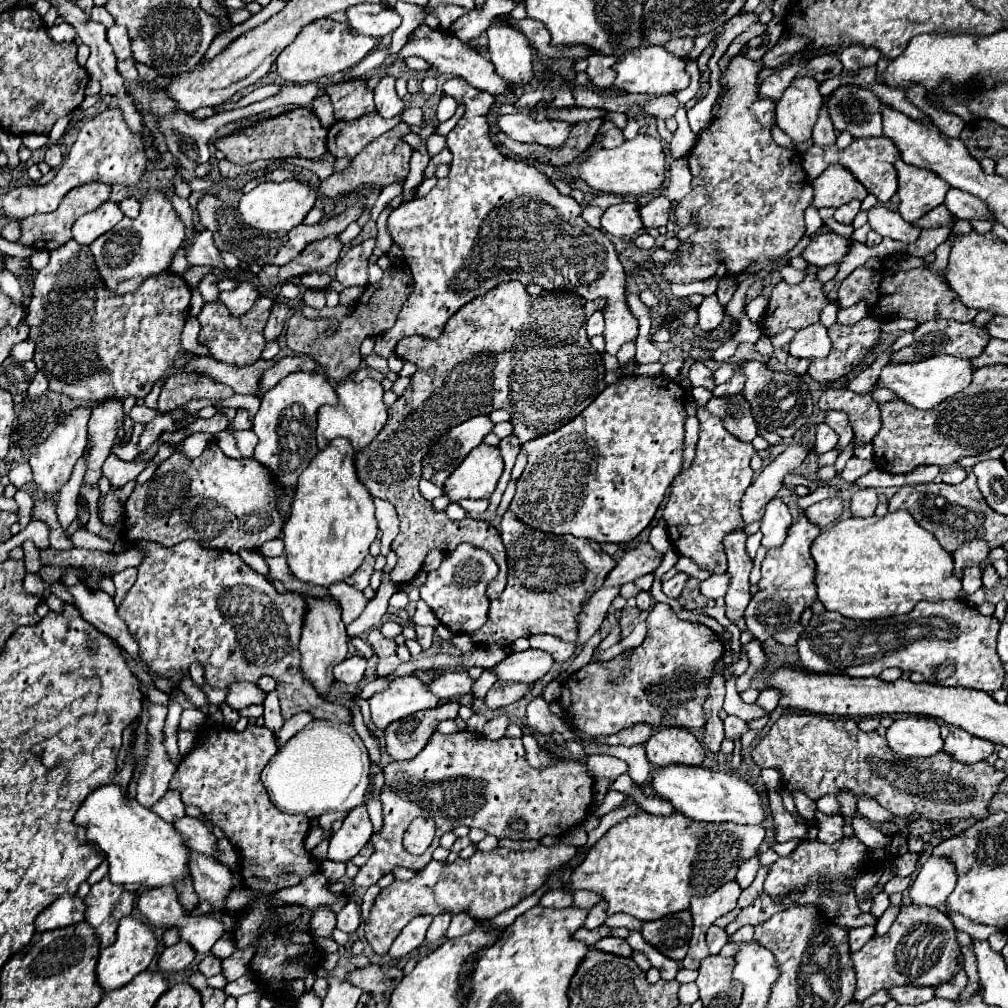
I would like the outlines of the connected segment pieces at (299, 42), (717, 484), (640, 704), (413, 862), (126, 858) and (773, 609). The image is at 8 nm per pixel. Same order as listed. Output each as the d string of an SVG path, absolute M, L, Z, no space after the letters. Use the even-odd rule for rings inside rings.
M328 18L316 20L316 22L310 22L308 26L304 26L298 32L296 40L288 48L282 50L282 54L276 58L276 70L286 82L308 84L322 76L332 76L336 72L356 66L378 44L380 44L380 38L356 34L346 24L332 22Z
M692 388L692 396L698 404L696 416L700 420L696 456L690 468L674 478L670 486L670 498L664 508L664 520L678 554L692 558L698 566L710 570L712 574L724 574L728 564L722 538L728 534L728 530L744 528L744 520L740 518L740 498L752 484L754 470L750 468L750 458L754 454L754 448L752 444L734 438L722 426L720 418L706 410L706 402L712 398L712 392L704 388Z
M656 604L648 614L648 636L642 646L634 648L634 654L628 658L614 658L610 662L590 662L574 676L562 682L562 708L572 718L572 724L588 734L616 734L634 724L648 724L652 728L658 726L680 726L680 728L704 728L706 714L704 702L708 698L708 688L704 684L706 676L710 678L716 670L718 660L724 654L724 646L718 640L716 632L712 632L702 622L682 620L678 618L668 604Z
M468 730L450 736L436 732L432 742L428 742L416 758L390 762L382 772L384 828L380 834L372 836L376 852L354 878L356 888L376 884L396 866L422 870L432 860L440 836L458 826L482 828L500 840L540 840L542 836L562 836L572 826L584 822L592 804L594 778L588 774L584 764L558 756L558 762L550 766L532 768L526 760L526 750L520 738L504 736L500 740L486 740ZM416 816L428 816L436 824L432 846L422 856L412 856L402 848L402 834ZM514 818L522 818L528 824L524 832L510 830L508 822Z
M106 784L96 788L80 804L74 814L74 824L86 828L88 842L96 844L110 864L110 880L114 884L142 884L144 888L156 886L174 886L178 880L188 874L190 848L184 844L176 828L156 814L150 808L140 806L136 800L124 794L118 784Z
M804 512L792 526L788 528L788 536L780 548L770 548L762 562L762 578L758 582L758 592L752 596L748 608L744 610L744 620L748 630L760 640L768 640L774 632L788 630L796 622L800 622L800 614L806 606L810 606L816 598L814 570L816 562L810 554L812 540L820 534L820 528L812 524Z

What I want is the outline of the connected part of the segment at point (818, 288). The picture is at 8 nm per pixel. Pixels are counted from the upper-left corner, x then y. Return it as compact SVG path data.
M808 266L806 268L806 278L800 284L788 284L788 282L780 282L774 286L772 296L770 296L770 306L764 312L764 332L768 336L774 336L786 328L794 328L794 330L802 330L810 324L816 324L820 320L820 312L822 308L832 302L826 294L824 294L824 284L816 278L818 276L818 268L816 266Z

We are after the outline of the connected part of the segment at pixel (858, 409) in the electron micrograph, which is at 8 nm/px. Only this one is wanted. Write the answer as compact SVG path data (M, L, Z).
M828 388L820 396L820 408L844 410L854 428L856 444L870 442L880 430L880 408L872 400L872 394L860 396L848 388Z

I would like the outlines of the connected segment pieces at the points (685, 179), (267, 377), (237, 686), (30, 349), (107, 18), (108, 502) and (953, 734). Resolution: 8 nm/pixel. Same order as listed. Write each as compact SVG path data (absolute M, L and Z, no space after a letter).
M680 158L674 160L668 168L670 178L668 178L668 186L662 190L662 196L668 198L671 202L680 201L688 192L690 192L690 168L688 168L688 160Z
M296 354L296 356L288 356L288 358L282 358L278 360L272 370L268 370L268 374L264 374L262 382L260 382L260 390L266 392L268 388L276 386L284 376L292 374L292 372L300 372L300 370L314 370L316 368L316 362L308 356L302 356L302 354Z
M234 682L230 688L228 688L228 696L226 696L226 702L234 708L234 710L242 710L250 704L262 704L264 702L264 692L254 686L254 684L248 684L248 682Z
M30 338L24 340L22 344L18 344L18 346L12 348L10 356L16 358L16 360L32 360L32 356L34 356L34 342Z
M94 6L94 10L92 10L90 18L94 18L94 20L96 20L96 22L100 22L100 24L104 24L106 28L110 28L110 26L114 24L114 18L106 12L106 8L98 8L98 6Z
M128 482L122 488L110 488L110 492L106 496L100 496L98 502L98 516L104 524L114 526L116 522L122 520L122 506L126 504L128 496L132 494L132 490L136 488L136 482Z
M952 728L948 738L944 740L944 750L960 762L980 762L986 760L994 752L994 744L990 740L968 734L962 728Z

